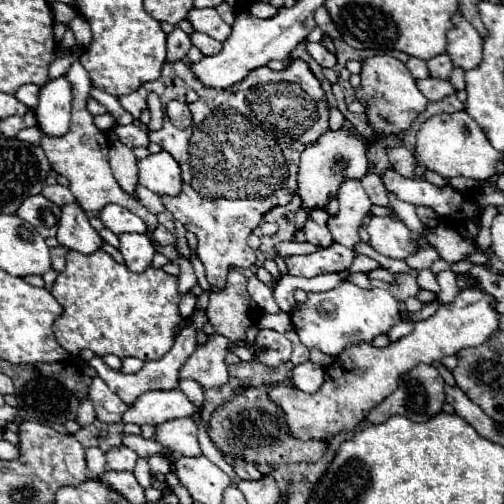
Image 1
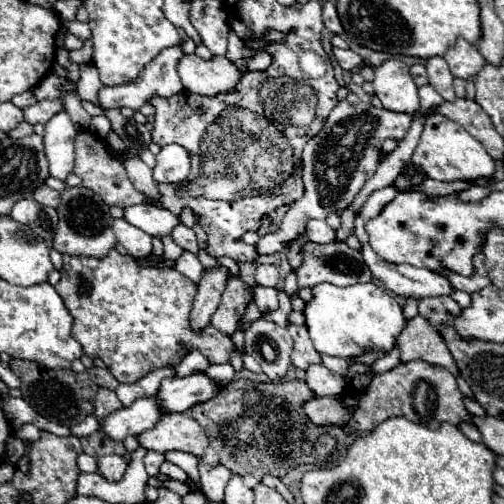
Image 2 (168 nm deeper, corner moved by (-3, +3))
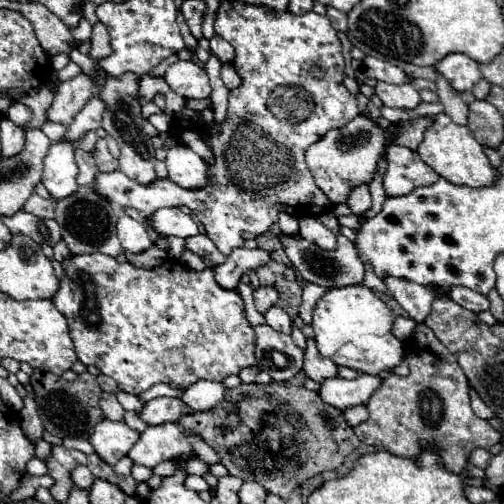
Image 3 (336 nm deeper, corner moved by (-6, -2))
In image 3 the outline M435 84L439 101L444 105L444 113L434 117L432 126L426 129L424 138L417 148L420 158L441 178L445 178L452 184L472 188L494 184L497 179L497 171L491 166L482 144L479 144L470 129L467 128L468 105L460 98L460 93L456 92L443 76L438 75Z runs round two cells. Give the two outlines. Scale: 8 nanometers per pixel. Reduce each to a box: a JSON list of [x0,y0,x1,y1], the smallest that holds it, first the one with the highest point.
[[435,75,469,125],[417,113,497,188]]

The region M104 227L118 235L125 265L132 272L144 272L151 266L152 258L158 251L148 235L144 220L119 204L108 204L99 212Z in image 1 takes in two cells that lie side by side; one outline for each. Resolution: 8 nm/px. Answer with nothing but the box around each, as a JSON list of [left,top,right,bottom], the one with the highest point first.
[[99,204,148,235],[118,232,158,273]]

